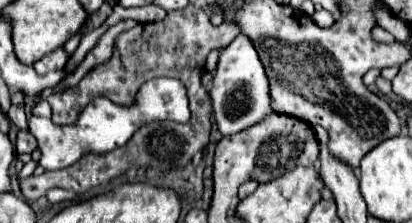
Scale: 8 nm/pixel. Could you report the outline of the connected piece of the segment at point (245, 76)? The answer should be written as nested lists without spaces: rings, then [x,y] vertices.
[[[238,35],[220,55],[218,69],[214,73],[212,89],[212,107],[214,107],[214,117],[220,133],[224,137],[236,135],[238,131],[248,129],[252,123],[258,123],[272,111],[268,103],[268,79],[264,73],[264,67],[258,59],[258,53],[252,45],[252,41],[246,35]]]

